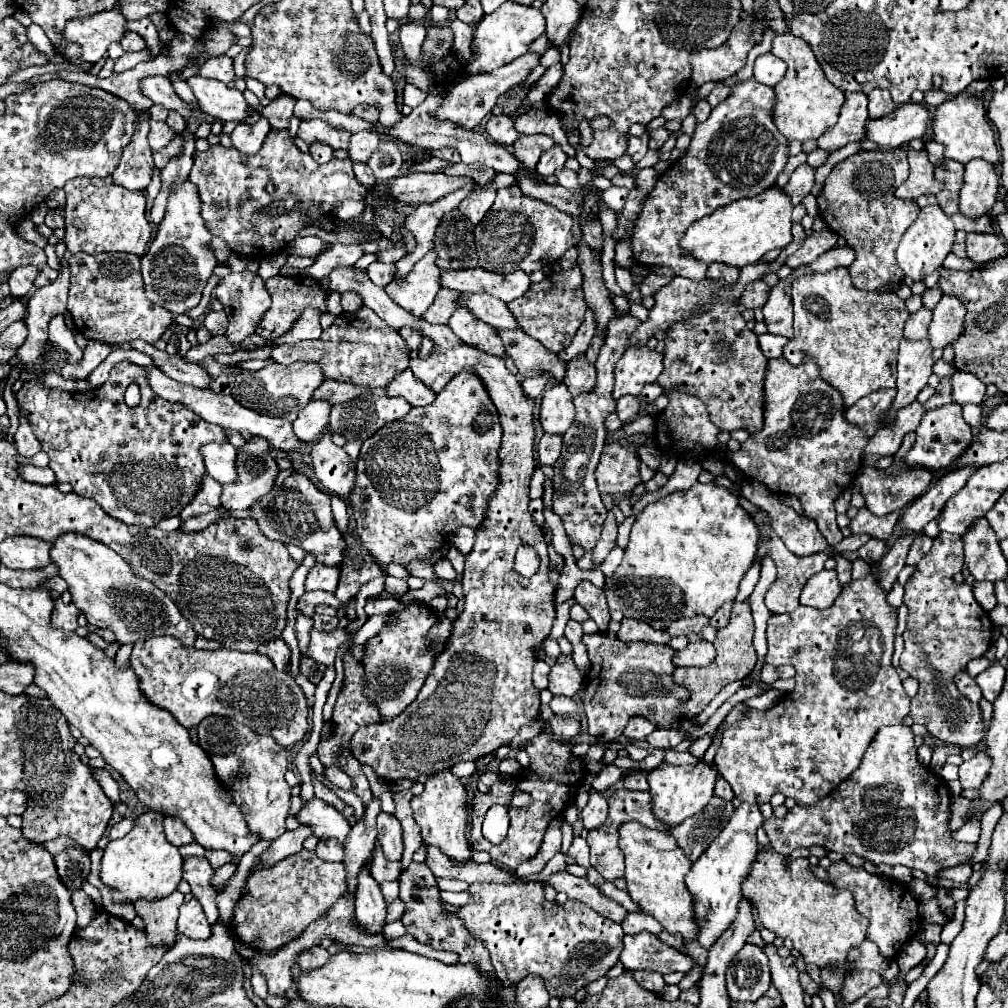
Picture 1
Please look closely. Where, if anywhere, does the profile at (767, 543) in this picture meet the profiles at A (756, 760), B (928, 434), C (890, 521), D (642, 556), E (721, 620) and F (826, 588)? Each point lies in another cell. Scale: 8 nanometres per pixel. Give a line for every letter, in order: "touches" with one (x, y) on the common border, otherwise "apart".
A: touches (787, 612)
B: apart
C: touches (861, 534)
D: touches (758, 536)
E: apart
F: touches (805, 582)

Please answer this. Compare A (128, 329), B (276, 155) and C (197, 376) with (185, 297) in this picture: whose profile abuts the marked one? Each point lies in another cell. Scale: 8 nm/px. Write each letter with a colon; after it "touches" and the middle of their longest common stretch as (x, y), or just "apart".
A: touches (146, 293)
B: touches (200, 207)
C: apart

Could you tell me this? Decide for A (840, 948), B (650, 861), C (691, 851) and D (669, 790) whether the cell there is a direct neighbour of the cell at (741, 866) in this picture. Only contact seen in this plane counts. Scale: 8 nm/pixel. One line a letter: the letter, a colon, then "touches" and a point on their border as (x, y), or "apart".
A: touches (747, 873)
B: touches (692, 900)
C: touches (716, 837)
D: apart

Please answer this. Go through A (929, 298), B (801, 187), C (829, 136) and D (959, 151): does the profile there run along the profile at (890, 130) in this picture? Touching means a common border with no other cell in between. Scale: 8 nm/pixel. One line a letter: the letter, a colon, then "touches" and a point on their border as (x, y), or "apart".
A: apart
B: apart
C: touches (864, 127)
D: touches (930, 118)

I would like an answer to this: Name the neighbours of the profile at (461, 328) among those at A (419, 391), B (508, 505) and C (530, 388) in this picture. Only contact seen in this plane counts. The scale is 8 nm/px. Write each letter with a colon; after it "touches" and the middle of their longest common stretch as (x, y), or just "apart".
A: apart
B: touches (482, 350)
C: apart

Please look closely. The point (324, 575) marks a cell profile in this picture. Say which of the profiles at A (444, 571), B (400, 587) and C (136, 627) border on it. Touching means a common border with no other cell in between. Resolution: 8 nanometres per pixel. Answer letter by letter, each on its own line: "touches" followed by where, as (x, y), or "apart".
A: apart
B: apart
C: apart

